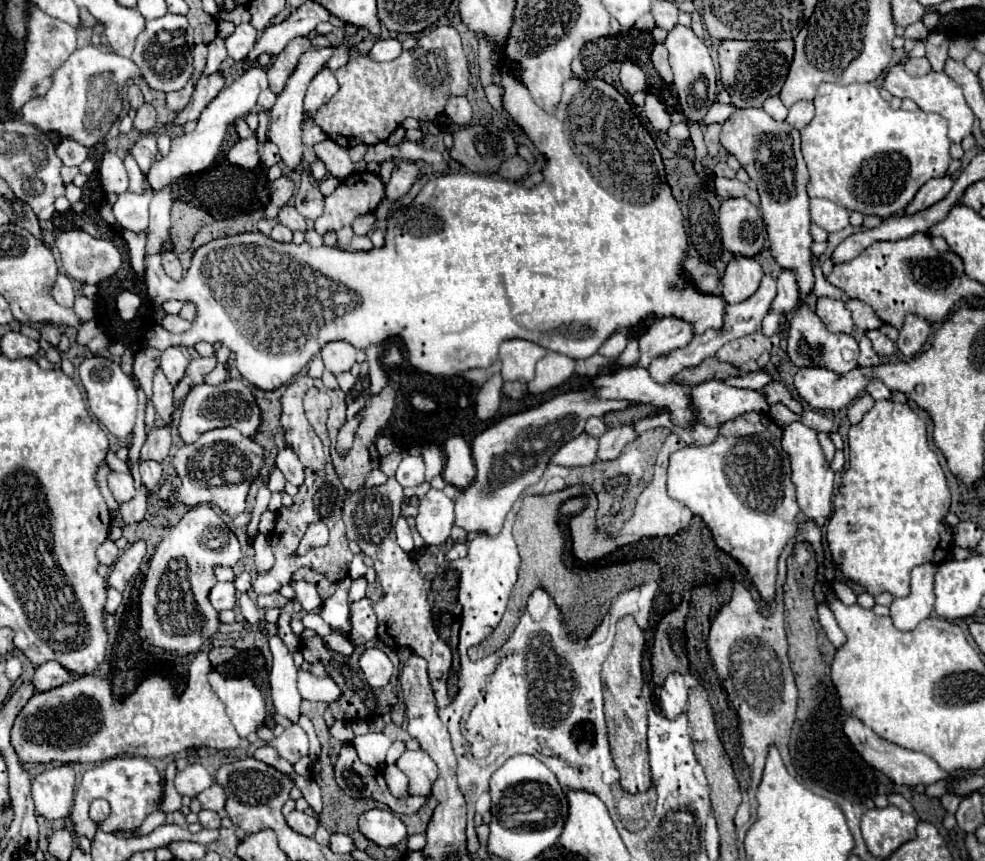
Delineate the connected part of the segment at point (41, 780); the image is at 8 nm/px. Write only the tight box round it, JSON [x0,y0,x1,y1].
[32,765,76,819]

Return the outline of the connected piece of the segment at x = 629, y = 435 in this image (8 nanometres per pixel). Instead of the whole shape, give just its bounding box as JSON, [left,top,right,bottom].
[598,425,636,461]

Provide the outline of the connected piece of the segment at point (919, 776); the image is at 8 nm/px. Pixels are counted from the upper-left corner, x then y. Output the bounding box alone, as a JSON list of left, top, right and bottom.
[842,713,948,785]

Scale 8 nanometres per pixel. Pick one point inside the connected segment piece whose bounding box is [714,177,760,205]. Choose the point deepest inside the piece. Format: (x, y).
(726, 188)

